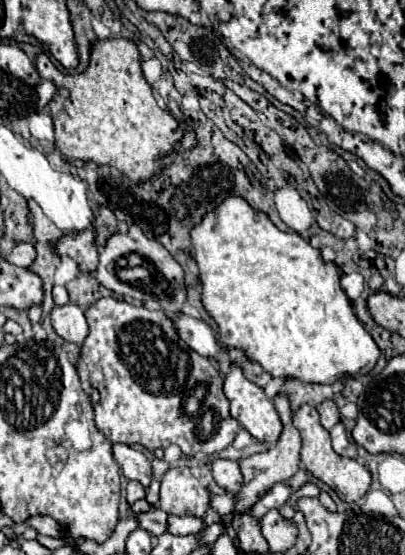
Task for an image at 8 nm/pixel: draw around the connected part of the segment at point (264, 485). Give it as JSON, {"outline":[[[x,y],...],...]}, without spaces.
{"outline":[[[283,394],[275,396],[273,398],[273,404],[279,412],[279,418],[283,422],[283,432],[277,440],[277,444],[273,448],[269,448],[265,454],[253,454],[249,458],[243,458],[239,460],[239,466],[241,466],[241,472],[243,472],[243,486],[241,490],[235,494],[235,510],[231,512],[231,518],[233,516],[239,516],[239,514],[247,514],[251,510],[251,506],[255,502],[259,502],[261,496],[265,496],[275,484],[279,482],[287,482],[297,470],[299,470],[299,448],[301,448],[301,436],[297,432],[297,428],[291,424],[291,410],[289,410],[289,402]]]}

